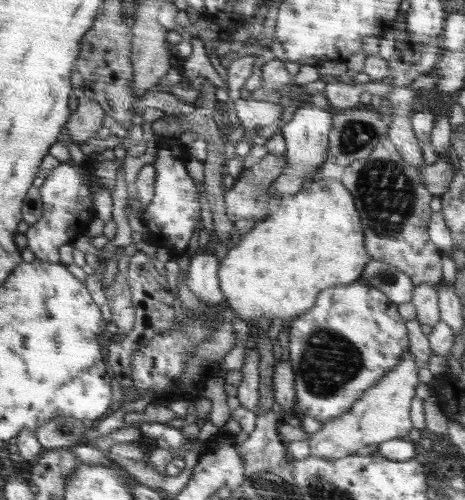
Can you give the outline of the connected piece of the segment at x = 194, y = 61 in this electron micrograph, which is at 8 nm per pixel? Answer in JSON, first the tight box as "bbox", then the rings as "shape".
{"bbox":[182,39,228,93],"shape":[[[193,39],[193,53],[190,57],[185,59],[182,67],[183,80],[189,79],[192,81],[198,75],[204,75],[215,87],[224,89],[228,93],[228,86],[218,72],[215,71],[214,66],[209,61],[209,57],[205,50],[205,44],[201,39]]]}

